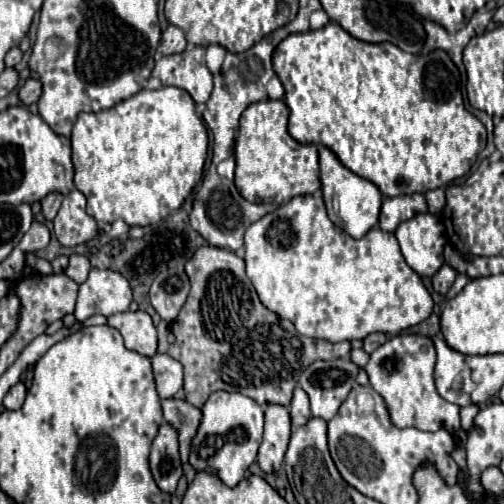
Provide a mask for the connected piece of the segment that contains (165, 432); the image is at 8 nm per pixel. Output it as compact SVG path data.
M161 424L151 446L149 462L157 486L163 492L173 494L179 478L183 476L183 468L179 460L179 434L175 432L175 428L171 428L171 424Z

